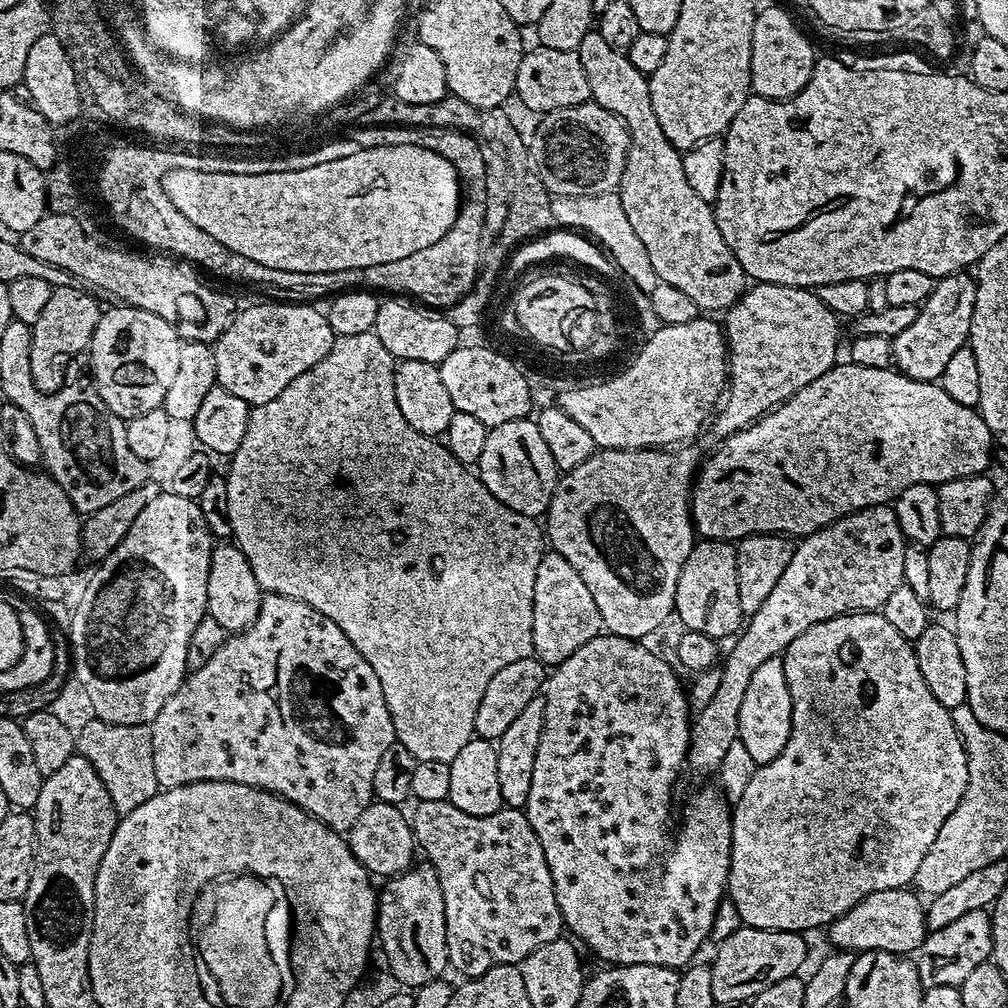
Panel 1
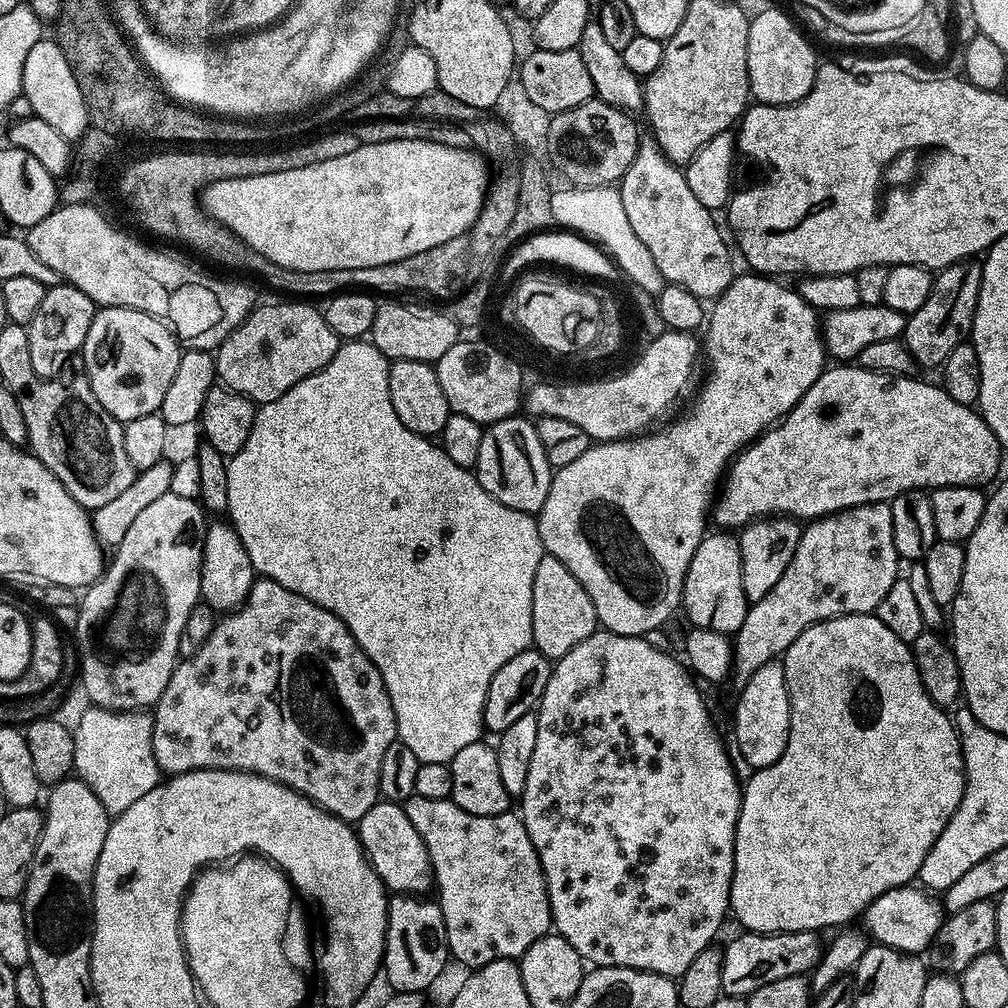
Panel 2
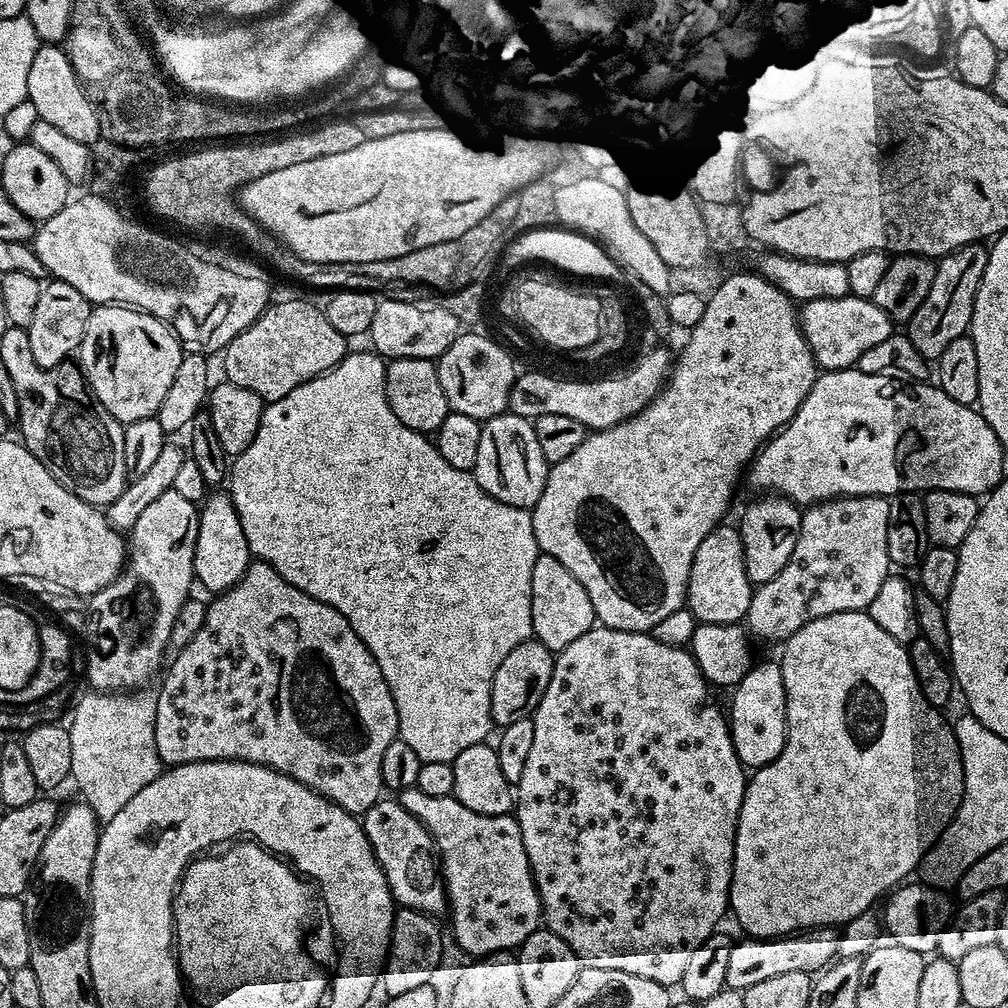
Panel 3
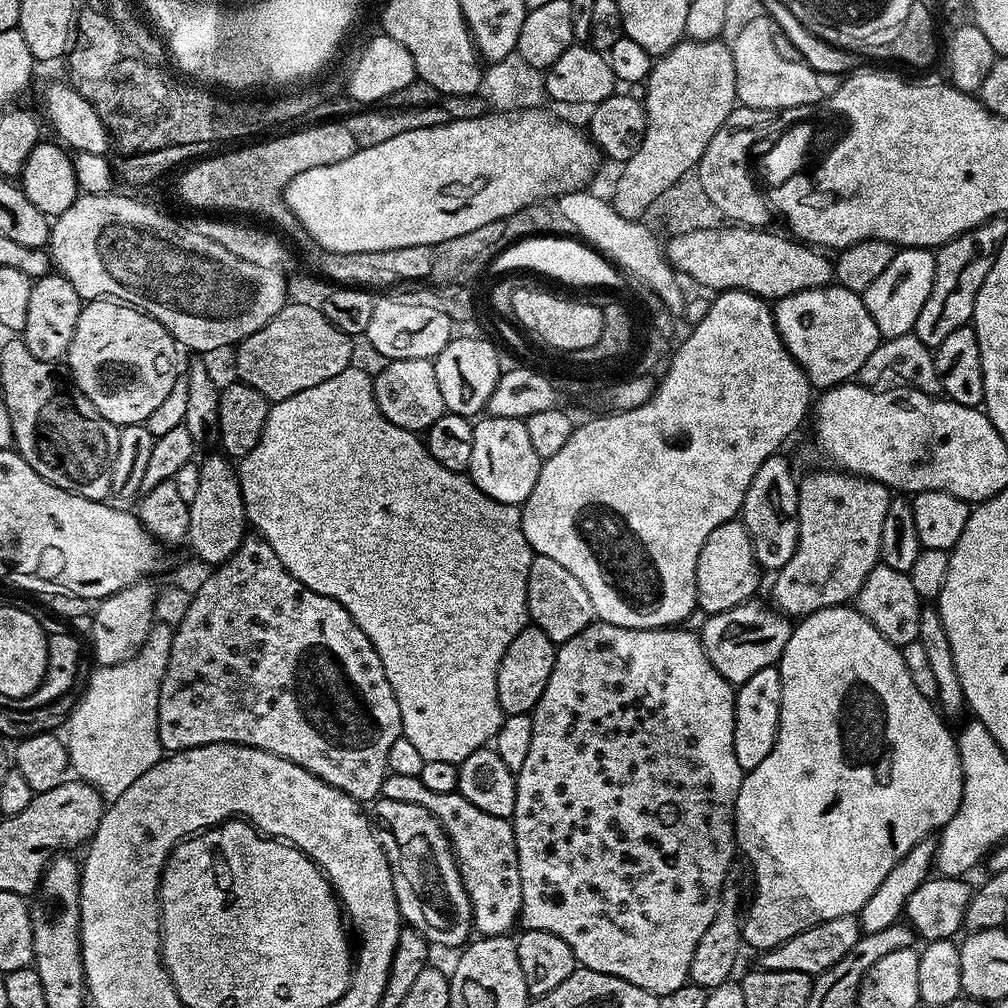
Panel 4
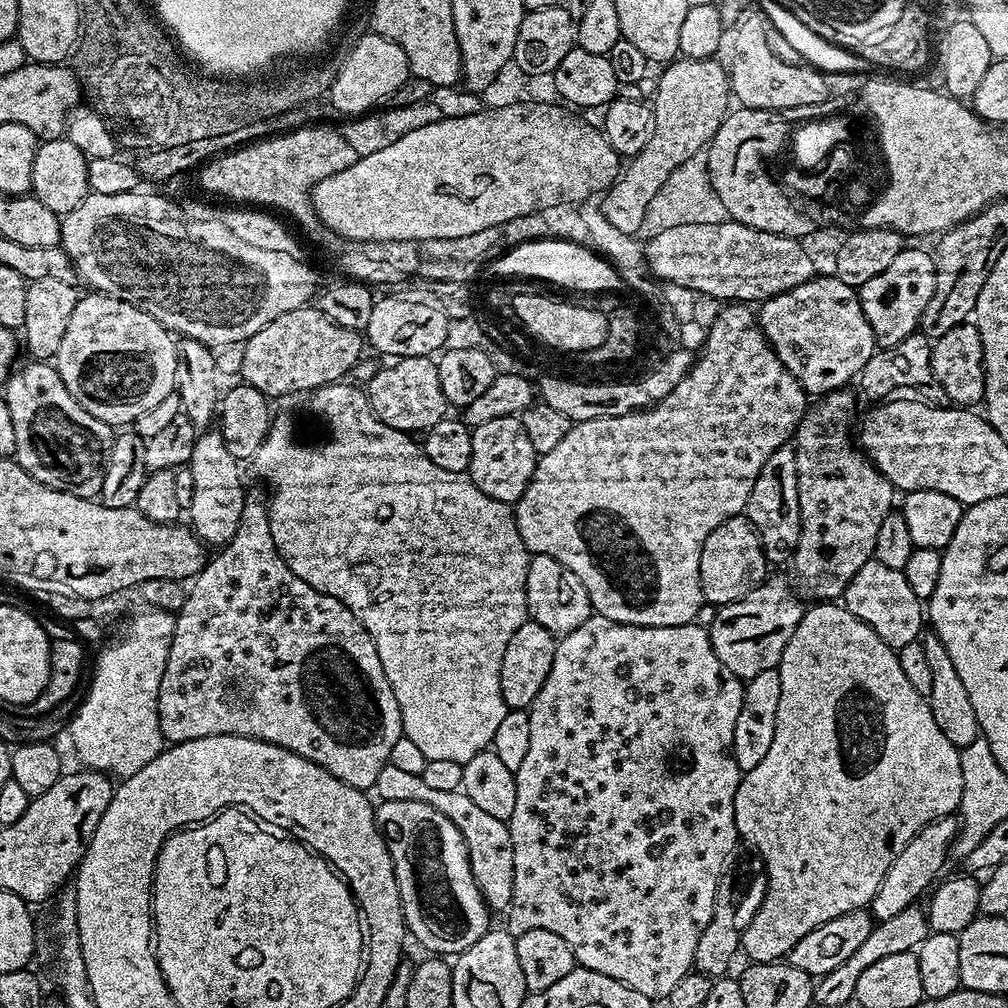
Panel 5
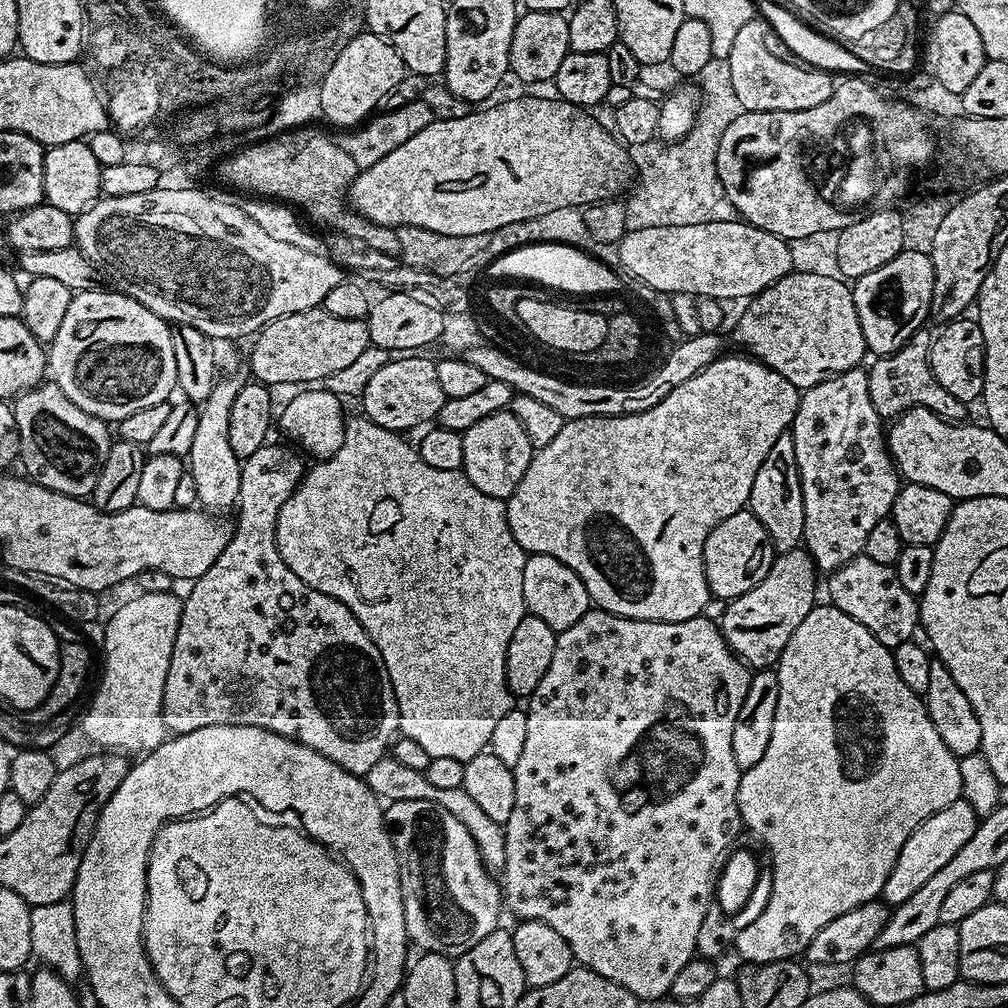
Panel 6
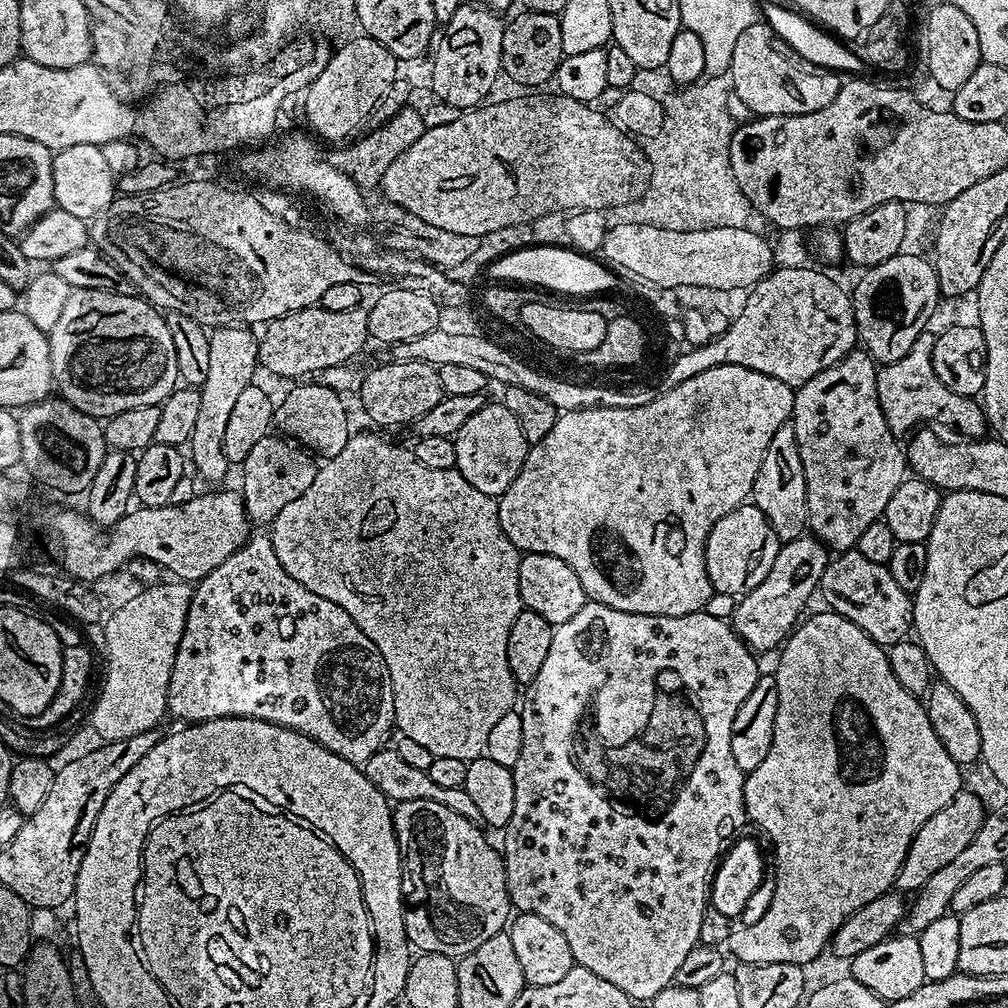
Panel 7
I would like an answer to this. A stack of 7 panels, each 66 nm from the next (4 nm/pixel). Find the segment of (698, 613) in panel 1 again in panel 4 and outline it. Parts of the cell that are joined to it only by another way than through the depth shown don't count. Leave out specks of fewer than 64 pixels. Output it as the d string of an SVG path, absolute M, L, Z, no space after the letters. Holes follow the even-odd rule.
M735 519L718 526L718 530L713 530L710 538L706 538L702 554L698 554L696 602L699 611L704 614L728 611L751 601L757 595L760 575L762 569L756 563L756 547L743 522Z

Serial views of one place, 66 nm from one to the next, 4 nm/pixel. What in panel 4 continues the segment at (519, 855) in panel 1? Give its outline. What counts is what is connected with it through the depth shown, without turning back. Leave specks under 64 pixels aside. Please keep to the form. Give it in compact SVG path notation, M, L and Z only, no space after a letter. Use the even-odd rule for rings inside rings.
M389 772L382 782L382 790L380 796L385 800L393 800L394 802L410 802L414 806L422 806L430 814L434 814L434 818L444 827L444 832L448 836L448 844L452 848L452 853L456 855L456 864L460 868L460 877L464 883L466 894L470 898L470 906L472 907L472 926L473 929L481 937L485 936L506 936L513 930L512 927L517 927L520 919L520 907L522 906L522 874L518 872L518 850L514 842L514 830L512 829L512 821L506 816L495 816L494 814L486 814L486 810L478 810L478 806L474 806L474 802L466 802L466 798L459 790L450 794L438 794L435 790L429 790L426 786L422 786L419 776L411 776L410 774L394 774Z

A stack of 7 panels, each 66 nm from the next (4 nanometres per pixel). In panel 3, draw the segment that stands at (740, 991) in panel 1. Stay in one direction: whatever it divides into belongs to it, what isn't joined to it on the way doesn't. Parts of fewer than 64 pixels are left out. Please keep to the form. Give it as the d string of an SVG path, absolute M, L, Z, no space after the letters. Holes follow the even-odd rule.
M835 927L814 928L791 936L781 936L771 940L744 938L744 941L733 943L730 950L730 963L726 966L726 985L729 988L745 989L754 986L754 982L763 982L765 978L774 978L777 974L798 974L807 972L819 974L837 959L838 932Z

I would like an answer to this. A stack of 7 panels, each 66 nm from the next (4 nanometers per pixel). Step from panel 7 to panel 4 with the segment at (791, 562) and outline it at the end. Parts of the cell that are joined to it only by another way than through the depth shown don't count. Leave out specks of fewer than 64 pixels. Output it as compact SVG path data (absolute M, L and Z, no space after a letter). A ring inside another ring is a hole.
M758 601L707 615L698 634L710 664L733 686L745 684L751 674L777 665L793 630L789 619Z

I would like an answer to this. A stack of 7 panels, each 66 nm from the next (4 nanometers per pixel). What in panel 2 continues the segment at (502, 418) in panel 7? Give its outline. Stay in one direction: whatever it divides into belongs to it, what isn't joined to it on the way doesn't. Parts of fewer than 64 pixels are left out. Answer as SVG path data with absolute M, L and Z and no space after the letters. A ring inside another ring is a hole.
M517 414L484 428L482 450L478 450L474 471L480 485L494 494L502 506L536 514L546 502L546 494L550 494L554 470L550 462L546 462L546 450L542 450L542 442L538 442L535 423Z

